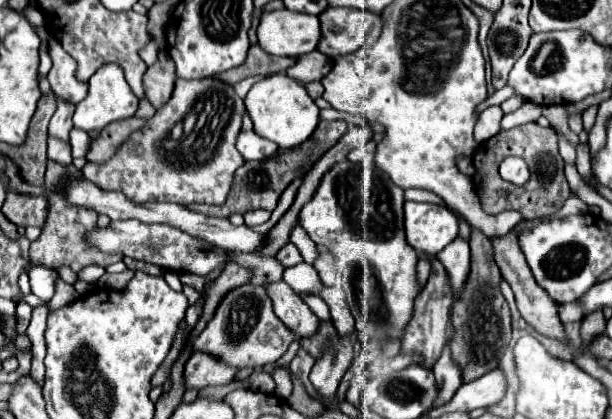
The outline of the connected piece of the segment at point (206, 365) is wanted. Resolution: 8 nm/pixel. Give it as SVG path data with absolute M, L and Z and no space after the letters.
M195 352L191 360L187 360L187 368L183 372L187 388L205 388L205 386L221 386L229 384L239 368L223 364L217 356L207 352Z

